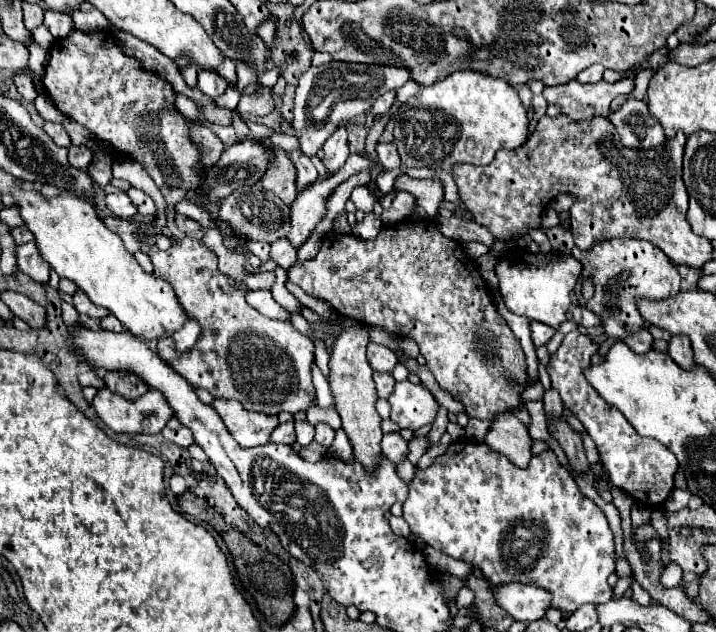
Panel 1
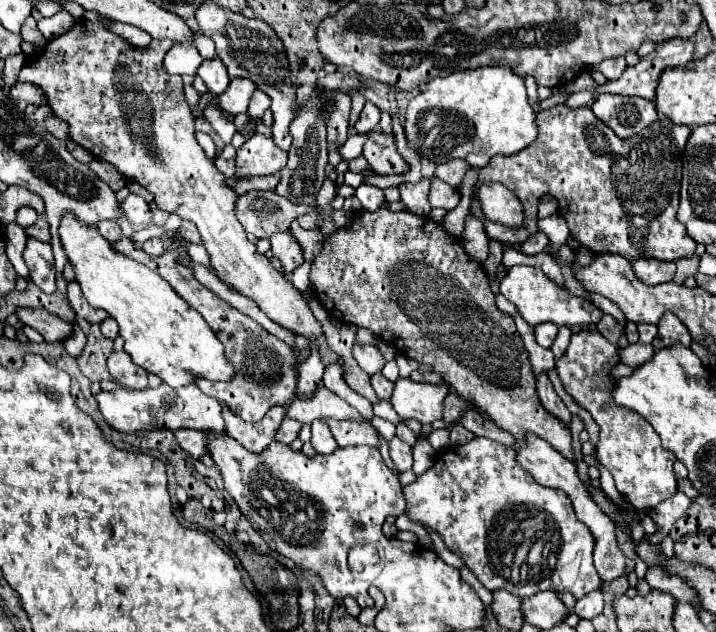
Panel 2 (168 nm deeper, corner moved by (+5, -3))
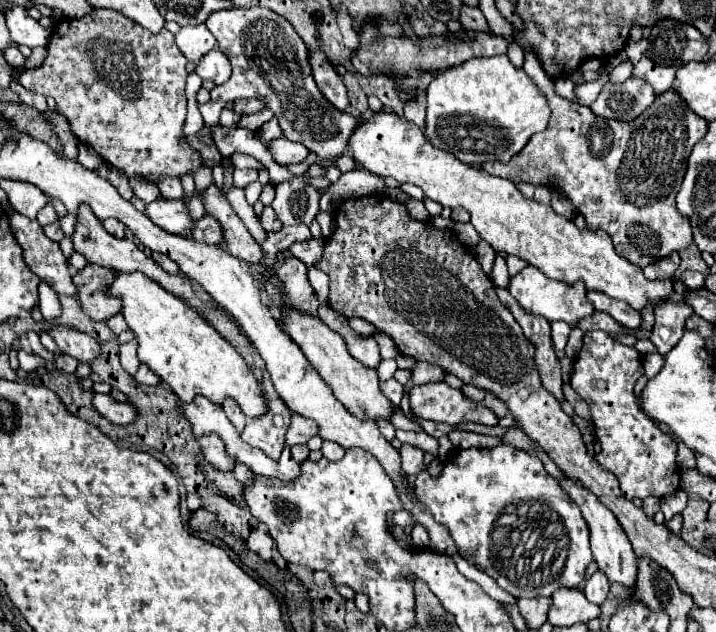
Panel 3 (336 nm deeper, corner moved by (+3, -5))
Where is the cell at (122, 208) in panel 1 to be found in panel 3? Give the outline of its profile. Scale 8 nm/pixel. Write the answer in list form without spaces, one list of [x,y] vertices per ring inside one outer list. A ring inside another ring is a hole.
[[[157,198],[147,206],[145,212],[155,224],[159,224],[163,230],[173,234],[189,236],[191,228],[195,226],[195,220],[189,214],[189,206],[185,200],[167,200]]]

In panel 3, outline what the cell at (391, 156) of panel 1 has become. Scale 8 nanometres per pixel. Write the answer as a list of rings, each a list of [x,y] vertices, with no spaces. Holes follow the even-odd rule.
[[[381,110],[381,112],[373,112],[369,118],[361,118],[359,128],[355,128],[355,132],[351,134],[349,148],[353,152],[355,162],[359,162],[365,170],[369,170],[369,172],[373,172],[381,178],[395,178],[401,184],[403,182],[415,184],[415,186],[423,188],[423,192],[429,200],[433,200],[441,206],[449,206],[449,208],[461,206],[461,208],[465,208],[471,214],[471,224],[475,226],[479,236],[485,242],[489,242],[495,252],[507,252],[507,254],[519,256],[519,258],[527,260],[529,264],[533,264],[535,268],[539,268],[545,276],[551,276],[551,278],[567,282],[567,284],[583,280],[587,290],[605,292],[607,296],[611,296],[615,300],[627,302],[631,308],[635,308],[639,312],[645,308],[645,304],[649,300],[661,302],[673,292],[671,280],[647,280],[639,266],[631,264],[629,260],[623,260],[613,250],[613,242],[607,236],[607,232],[577,228],[573,224],[573,220],[555,214],[555,210],[551,206],[545,206],[545,204],[539,204],[535,200],[525,198],[511,180],[495,178],[495,176],[487,174],[485,170],[477,170],[469,164],[463,164],[451,152],[435,148],[427,140],[427,136],[423,136],[423,130],[419,126],[415,126],[413,122],[405,120],[399,114],[393,114],[393,112],[389,114],[389,112]]]

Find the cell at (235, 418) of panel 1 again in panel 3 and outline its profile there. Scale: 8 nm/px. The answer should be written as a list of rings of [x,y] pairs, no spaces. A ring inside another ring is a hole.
[[[269,388],[269,412],[261,418],[247,420],[247,426],[241,432],[241,438],[251,444],[253,448],[263,450],[273,460],[279,460],[283,448],[285,448],[285,432],[291,422],[291,410],[283,400],[279,400],[279,394]]]

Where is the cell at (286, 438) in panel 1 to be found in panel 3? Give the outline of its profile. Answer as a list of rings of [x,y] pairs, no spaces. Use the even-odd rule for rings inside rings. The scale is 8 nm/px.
[[[291,414],[291,426],[287,430],[287,444],[307,444],[309,438],[319,434],[319,426],[315,426],[313,420],[307,420],[299,414]]]

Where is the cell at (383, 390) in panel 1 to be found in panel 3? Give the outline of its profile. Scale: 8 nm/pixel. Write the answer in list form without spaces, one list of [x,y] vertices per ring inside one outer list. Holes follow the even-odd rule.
[[[391,378],[391,380],[381,382],[381,390],[395,406],[399,406],[399,402],[403,398],[403,384],[399,384],[395,378]]]

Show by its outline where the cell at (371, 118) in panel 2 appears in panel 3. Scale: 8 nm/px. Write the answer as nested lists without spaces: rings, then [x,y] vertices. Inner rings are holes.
[[[261,6],[231,8],[213,12],[205,24],[217,38],[219,48],[229,56],[233,64],[233,74],[223,86],[211,90],[211,100],[207,104],[199,106],[205,120],[203,130],[199,130],[197,134],[199,142],[209,146],[215,144],[209,128],[219,124],[219,112],[229,100],[259,98],[271,102],[269,108],[275,112],[283,134],[289,140],[309,148],[321,160],[335,160],[347,152],[349,136],[357,128],[359,118],[335,110],[333,104],[319,92],[311,76],[307,46],[303,44],[295,28],[291,28],[291,24],[283,20],[283,16]]]

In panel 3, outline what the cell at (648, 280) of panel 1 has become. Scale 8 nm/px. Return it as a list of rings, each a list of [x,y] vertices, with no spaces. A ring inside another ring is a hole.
[[[673,252],[671,256],[643,268],[643,274],[647,280],[661,280],[661,278],[671,278],[677,268],[679,268],[679,254]]]

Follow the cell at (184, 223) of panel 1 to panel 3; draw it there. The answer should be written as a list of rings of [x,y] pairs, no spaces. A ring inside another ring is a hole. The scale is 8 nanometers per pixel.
[[[203,216],[201,220],[197,220],[191,238],[197,242],[219,244],[219,240],[223,238],[223,228],[219,228],[219,222],[213,216]]]

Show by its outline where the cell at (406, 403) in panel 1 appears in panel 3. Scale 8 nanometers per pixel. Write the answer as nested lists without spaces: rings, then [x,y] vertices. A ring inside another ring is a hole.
[[[431,382],[415,386],[411,390],[411,410],[433,422],[445,422],[457,426],[461,422],[475,422],[485,426],[497,426],[499,418],[487,406],[467,400],[461,390],[451,388],[447,382]]]

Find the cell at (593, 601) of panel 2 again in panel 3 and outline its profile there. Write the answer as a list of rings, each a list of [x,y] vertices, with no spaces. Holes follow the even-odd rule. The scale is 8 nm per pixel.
[[[597,570],[597,572],[585,582],[583,592],[585,592],[585,596],[587,596],[589,602],[593,602],[593,604],[603,604],[603,600],[607,598],[607,592],[609,592],[609,580],[607,580],[607,576],[605,576],[601,570]]]

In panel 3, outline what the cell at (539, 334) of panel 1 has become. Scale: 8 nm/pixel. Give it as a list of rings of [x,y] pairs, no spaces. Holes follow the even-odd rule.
[[[551,322],[551,330],[553,330],[551,336],[553,336],[553,346],[555,346],[555,350],[563,350],[565,344],[567,344],[571,326],[569,326],[569,324],[563,324],[563,322]]]

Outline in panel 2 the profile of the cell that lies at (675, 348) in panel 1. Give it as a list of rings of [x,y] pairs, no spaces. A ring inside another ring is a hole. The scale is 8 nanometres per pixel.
[[[665,314],[661,318],[661,322],[657,324],[659,334],[653,340],[653,348],[661,350],[661,348],[669,348],[673,344],[683,344],[683,346],[691,346],[691,336],[689,330],[685,326],[681,326],[681,320],[673,314]]]

